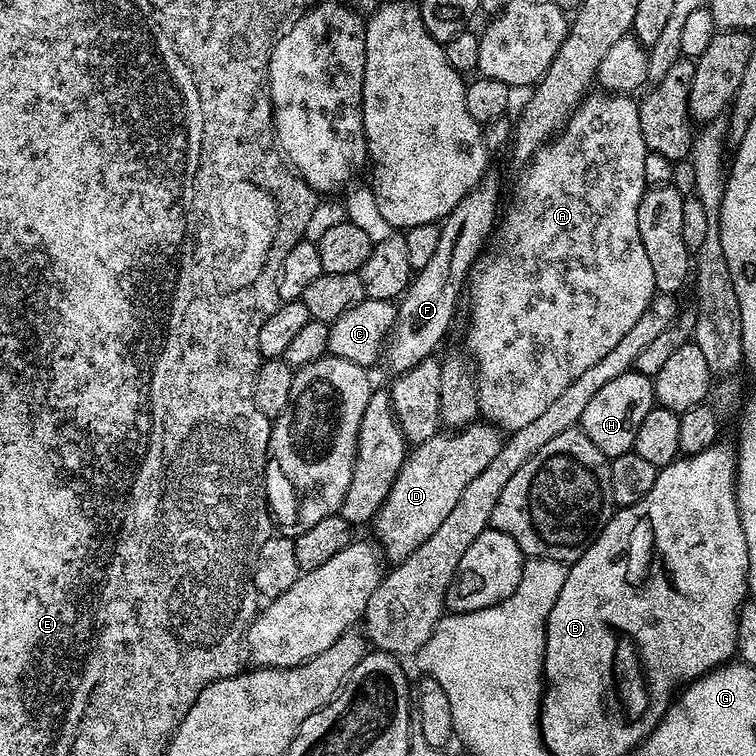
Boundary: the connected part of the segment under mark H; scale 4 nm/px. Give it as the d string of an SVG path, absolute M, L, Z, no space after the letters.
M635 370L618 374L618 378L606 382L606 386L602 386L602 390L590 398L578 427L586 434L586 438L590 438L590 442L594 442L594 446L598 446L598 450L602 450L604 456L621 456L635 449L638 426L642 426L646 414L650 414L655 404L653 377L643 376Z

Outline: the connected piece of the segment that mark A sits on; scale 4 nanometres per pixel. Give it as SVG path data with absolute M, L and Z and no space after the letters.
M628 94L592 95L584 96L573 108L572 115L568 117L563 128L523 165L521 172L524 173L516 184L516 197L513 198L508 213L505 216L503 213L498 224L500 240L504 245L493 256L485 255L470 273L472 317L468 320L467 355L474 361L474 368L478 373L480 416L508 434L522 430L522 426L534 422L534 418L539 418L554 403L554 398L558 398L558 394L562 394L562 390L566 390L566 386L574 382L574 378L581 376L601 358L606 358L606 354L610 354L610 350L614 350L614 346L618 346L618 342L633 328L634 322L642 318L642 314L648 309L648 303L657 295L650 257L646 254L646 246L642 246L642 238L638 234L638 202L642 202L642 194L646 190L645 163L649 154L642 138L640 110L637 101Z

